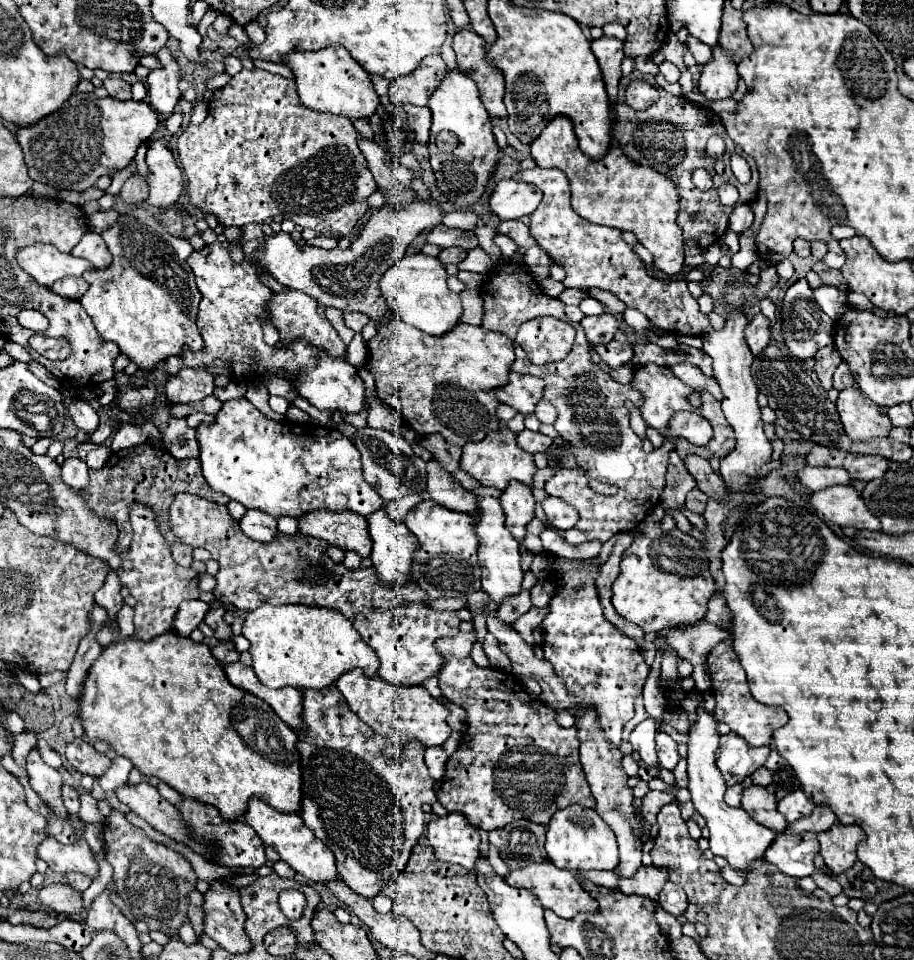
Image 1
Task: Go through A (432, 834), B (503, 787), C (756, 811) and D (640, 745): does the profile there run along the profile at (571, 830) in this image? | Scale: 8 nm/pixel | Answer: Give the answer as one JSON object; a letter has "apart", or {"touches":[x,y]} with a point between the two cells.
{"A":"apart","B":{"touches":[567,806]},"C":"apart","D":"apart"}

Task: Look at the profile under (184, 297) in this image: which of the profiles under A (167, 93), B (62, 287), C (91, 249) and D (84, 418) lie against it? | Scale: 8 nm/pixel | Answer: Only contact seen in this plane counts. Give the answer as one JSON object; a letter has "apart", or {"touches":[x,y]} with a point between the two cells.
{"A":"apart","B":{"touches":[87,288]},"C":{"touches":[109,253]},"D":"apart"}

